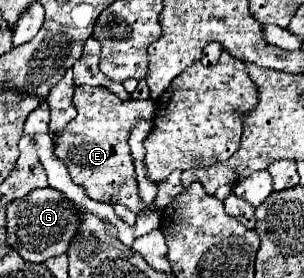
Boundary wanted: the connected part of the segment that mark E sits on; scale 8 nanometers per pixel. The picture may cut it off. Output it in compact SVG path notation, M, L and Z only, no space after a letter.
M77 86L73 94L73 106L77 108L77 116L53 136L55 140L55 156L67 166L69 176L75 184L79 184L85 194L97 202L109 204L125 204L135 214L143 210L143 202L139 200L133 156L129 150L129 132L137 118L153 118L155 102L153 100L119 100L107 88L93 86Z

